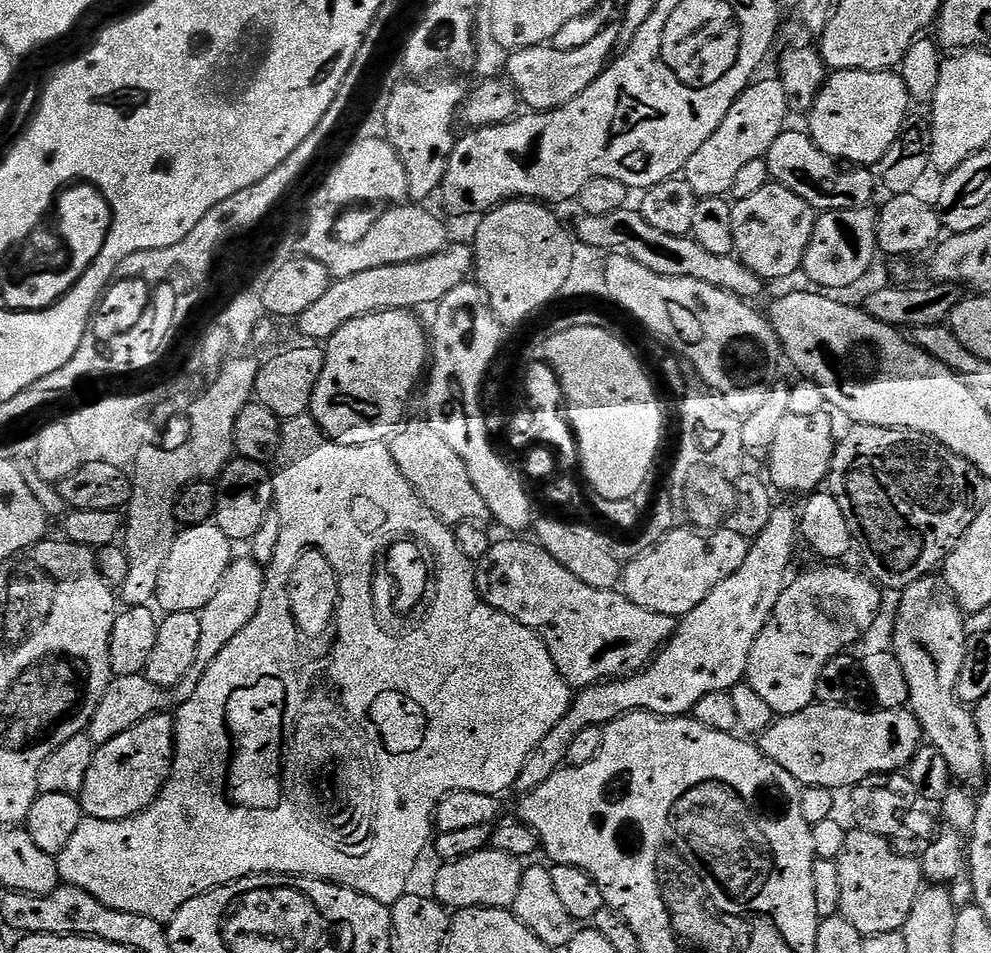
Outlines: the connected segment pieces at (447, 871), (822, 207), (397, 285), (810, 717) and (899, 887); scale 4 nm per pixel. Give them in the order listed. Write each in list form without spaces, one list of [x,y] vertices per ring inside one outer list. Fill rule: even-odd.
[[[492,847],[470,854],[466,858],[450,860],[439,865],[436,881],[430,889],[431,895],[449,910],[462,908],[511,909],[514,898],[518,898],[518,886],[522,886],[525,865],[510,854],[502,854]]]
[[[785,130],[784,133],[770,146],[766,157],[768,162],[769,177],[775,183],[786,186],[798,198],[802,198],[820,212],[833,212],[834,210],[850,210],[851,208],[866,208],[873,202],[878,192],[878,180],[872,176],[864,166],[841,166],[831,156],[820,149],[812,141],[807,131],[792,132]]]
[[[449,243],[438,254],[414,262],[402,262],[390,266],[374,266],[374,270],[361,270],[359,274],[350,274],[333,279],[330,290],[322,294],[321,300],[314,302],[310,310],[298,317],[300,332],[308,342],[326,342],[346,322],[362,318],[366,314],[385,312],[386,310],[421,310],[429,304],[439,304],[454,286],[465,283],[473,275],[474,261],[472,250],[467,243]]]
[[[811,704],[793,716],[782,716],[772,721],[772,725],[758,737],[758,747],[770,757],[786,774],[790,774],[801,786],[809,788],[830,788],[839,790],[847,784],[857,786],[881,774],[899,773],[907,769],[916,751],[922,747],[920,724],[908,710],[886,712],[871,710],[859,712],[853,706],[834,704]]]
[[[859,830],[848,832],[846,842],[842,846],[842,854],[835,859],[838,866],[838,878],[842,885],[842,902],[840,903],[840,915],[854,926],[863,936],[874,934],[890,934],[901,931],[910,918],[910,910],[918,898],[922,885],[925,883],[924,870],[919,859],[912,856],[903,856],[895,852],[887,839],[878,834],[870,834]]]

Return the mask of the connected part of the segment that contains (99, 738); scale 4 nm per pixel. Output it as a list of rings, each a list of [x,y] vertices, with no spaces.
[[[233,559],[232,565],[222,578],[221,585],[218,586],[218,594],[214,594],[214,598],[210,598],[207,606],[199,612],[202,622],[202,642],[198,646],[198,658],[194,666],[190,666],[190,674],[186,674],[186,678],[182,678],[182,682],[178,682],[169,692],[150,682],[144,674],[113,678],[106,694],[102,694],[102,702],[98,702],[98,710],[94,710],[94,718],[86,735],[99,746],[118,738],[118,734],[126,734],[126,730],[138,726],[138,722],[155,716],[157,712],[186,703],[190,694],[194,694],[202,674],[206,674],[208,664],[214,662],[214,658],[218,658],[218,654],[222,654],[222,649],[236,637],[238,630],[246,630],[246,622],[250,622],[254,614],[258,614],[258,606],[262,606],[265,575],[265,565],[257,560]]]

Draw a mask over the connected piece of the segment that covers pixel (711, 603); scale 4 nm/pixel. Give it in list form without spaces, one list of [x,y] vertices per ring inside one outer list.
[[[777,503],[766,530],[749,543],[746,562],[682,617],[675,634],[644,671],[622,680],[591,684],[575,693],[562,722],[558,722],[558,726],[538,742],[534,754],[526,758],[526,766],[522,766],[514,785],[515,791],[523,794],[538,790],[550,774],[565,767],[566,750],[570,750],[572,740],[586,730],[586,726],[607,726],[628,712],[652,712],[656,716],[684,718],[694,706],[698,706],[698,701],[706,698],[706,694],[731,692],[735,684],[747,677],[754,638],[762,634],[762,626],[766,626],[778,598],[784,593],[784,586],[790,579],[788,567],[792,564],[799,536],[799,511],[788,504]]]

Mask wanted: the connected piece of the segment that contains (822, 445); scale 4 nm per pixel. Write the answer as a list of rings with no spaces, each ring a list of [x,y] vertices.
[[[823,411],[818,414],[788,414],[782,418],[778,435],[774,437],[774,450],[770,450],[766,461],[766,476],[773,489],[811,494],[827,481],[838,443],[838,432],[832,429],[828,415],[827,411]]]

